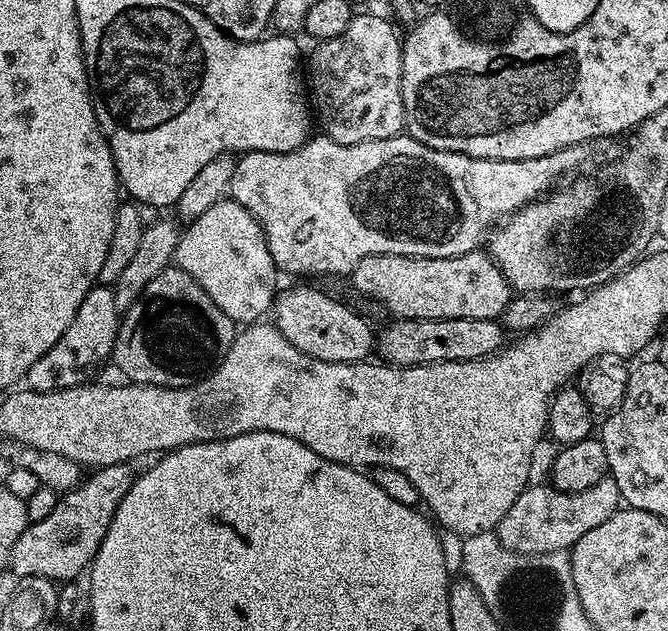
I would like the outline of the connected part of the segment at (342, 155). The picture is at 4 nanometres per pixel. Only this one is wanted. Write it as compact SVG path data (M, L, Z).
M320 134L318 138L305 140L301 148L292 152L244 152L236 161L236 169L228 183L231 199L236 200L253 219L260 224L264 232L264 241L272 255L277 269L294 268L298 272L344 272L350 274L362 262L362 258L374 254L394 254L395 256L425 256L426 258L450 258L467 252L477 251L481 247L481 233L495 217L508 212L520 204L516 200L516 180L520 180L520 160L483 160L467 156L462 152L444 152L440 148L431 148L422 142L413 140L407 134L401 134L385 140L371 140L357 144L339 144Z

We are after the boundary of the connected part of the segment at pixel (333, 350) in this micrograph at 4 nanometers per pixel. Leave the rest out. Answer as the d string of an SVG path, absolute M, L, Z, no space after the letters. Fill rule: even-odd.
M296 288L277 295L274 300L274 323L289 342L306 355L322 362L354 364L364 362L374 352L374 328L358 313L314 288Z

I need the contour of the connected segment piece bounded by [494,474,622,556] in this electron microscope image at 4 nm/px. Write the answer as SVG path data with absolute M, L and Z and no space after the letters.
M608 474L581 492L558 492L548 486L532 487L525 487L514 506L506 510L502 522L496 525L494 531L500 537L501 548L531 556L568 550L578 538L582 538L582 534L590 534L594 526L602 526L602 522L622 508L618 482Z

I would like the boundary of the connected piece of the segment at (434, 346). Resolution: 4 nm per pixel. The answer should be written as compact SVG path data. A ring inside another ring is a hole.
M400 320L390 328L379 329L378 354L392 366L413 364L441 364L444 360L483 360L505 347L506 329L496 320Z

